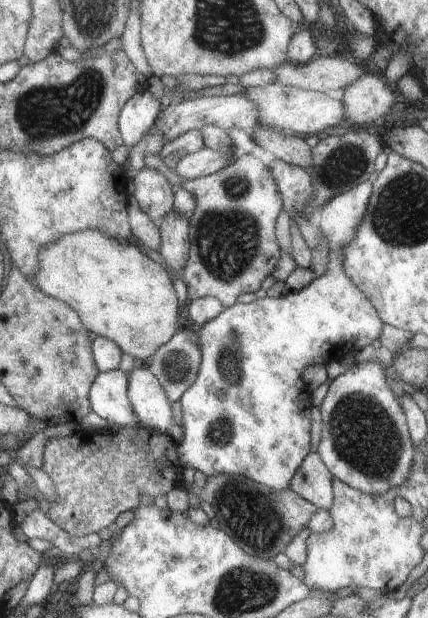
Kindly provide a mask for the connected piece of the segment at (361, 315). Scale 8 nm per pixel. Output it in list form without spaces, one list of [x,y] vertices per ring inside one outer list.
[[[363,182],[335,196],[319,211],[315,223],[329,248],[329,268],[323,276],[315,278],[300,292],[289,292],[279,298],[258,298],[251,304],[236,303],[199,328],[202,362],[197,380],[179,400],[185,431],[183,441],[178,444],[178,458],[184,469],[193,468],[206,477],[215,474],[243,476],[274,490],[289,489],[291,478],[311,452],[311,414],[303,404],[303,400],[307,400],[307,406],[310,405],[309,392],[303,384],[303,368],[326,366],[330,361],[343,362],[346,355],[379,339],[383,330],[379,312],[347,278],[341,258],[343,244],[351,242],[367,212],[371,192],[372,183]]]

